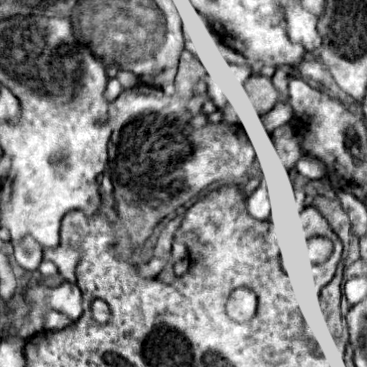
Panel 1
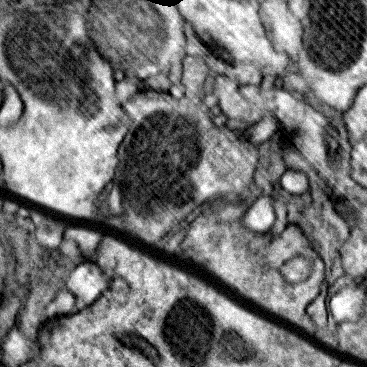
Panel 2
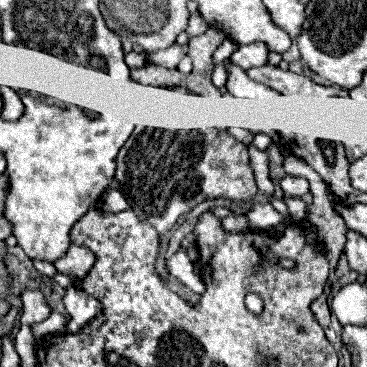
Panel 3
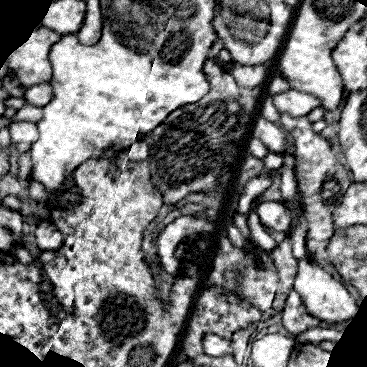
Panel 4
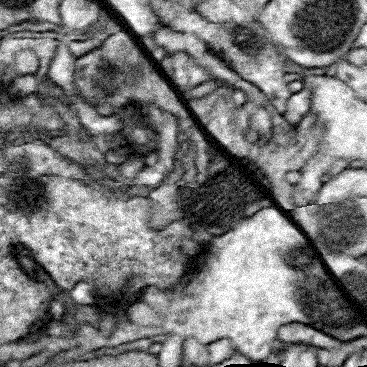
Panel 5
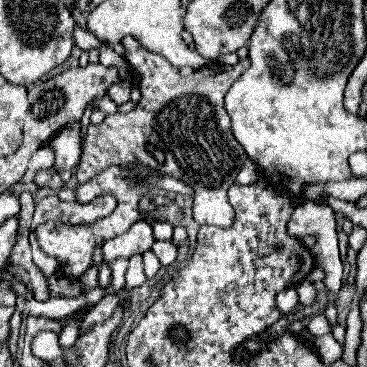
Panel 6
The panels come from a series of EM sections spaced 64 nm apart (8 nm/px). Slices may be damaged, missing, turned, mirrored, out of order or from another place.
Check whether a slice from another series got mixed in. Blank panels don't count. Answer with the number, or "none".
none

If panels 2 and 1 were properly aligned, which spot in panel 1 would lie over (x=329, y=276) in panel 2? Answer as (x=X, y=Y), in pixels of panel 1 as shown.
(x=346, y=259)

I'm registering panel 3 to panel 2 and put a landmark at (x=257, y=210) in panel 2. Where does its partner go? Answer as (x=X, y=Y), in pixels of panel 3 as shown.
(x=260, y=208)

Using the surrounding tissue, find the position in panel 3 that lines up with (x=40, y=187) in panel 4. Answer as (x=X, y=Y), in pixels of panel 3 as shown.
(x=48, y=265)

